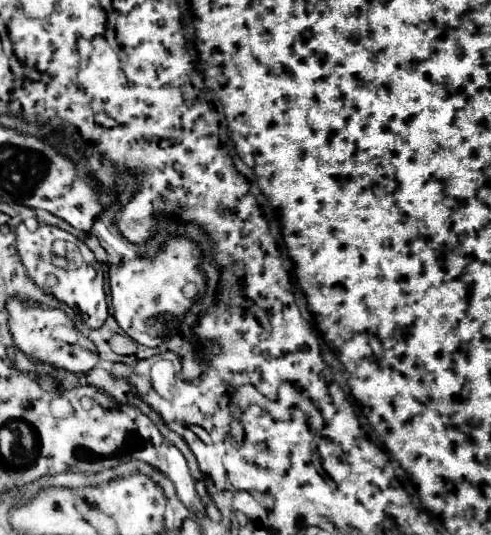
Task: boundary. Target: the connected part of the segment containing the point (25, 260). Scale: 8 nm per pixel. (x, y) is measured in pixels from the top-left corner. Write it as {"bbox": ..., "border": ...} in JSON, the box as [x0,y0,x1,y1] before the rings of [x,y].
{"bbox":[17,223,109,329],"border":[[[21,223],[17,227],[17,251],[21,257],[21,263],[27,269],[27,275],[45,291],[51,293],[53,297],[57,297],[59,301],[65,301],[69,307],[76,308],[85,324],[97,324],[98,329],[105,323],[105,319],[109,317],[109,309],[107,309],[107,295],[105,295],[105,287],[101,283],[101,277],[97,275],[97,261],[85,261],[81,269],[61,269],[53,263],[53,253],[51,247],[55,243],[55,239],[59,237],[43,237],[43,225],[39,225],[37,231],[29,231],[25,227],[25,223]]]}

